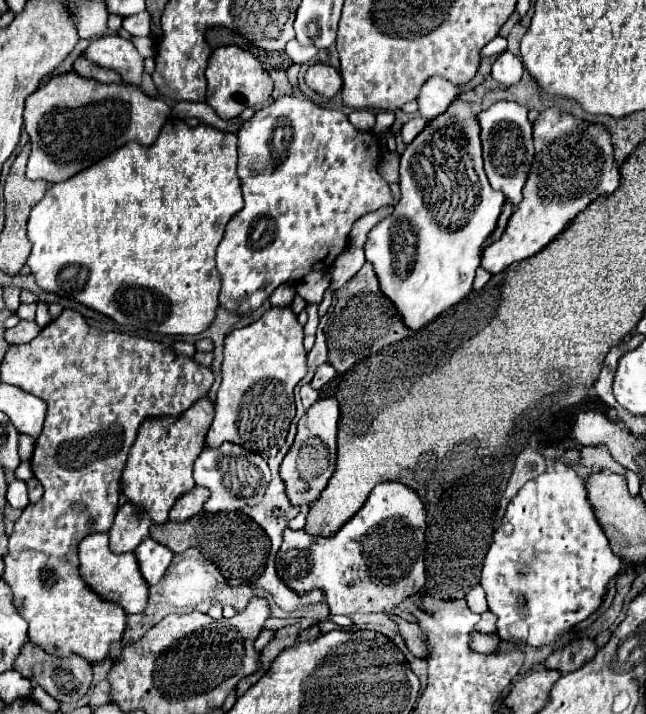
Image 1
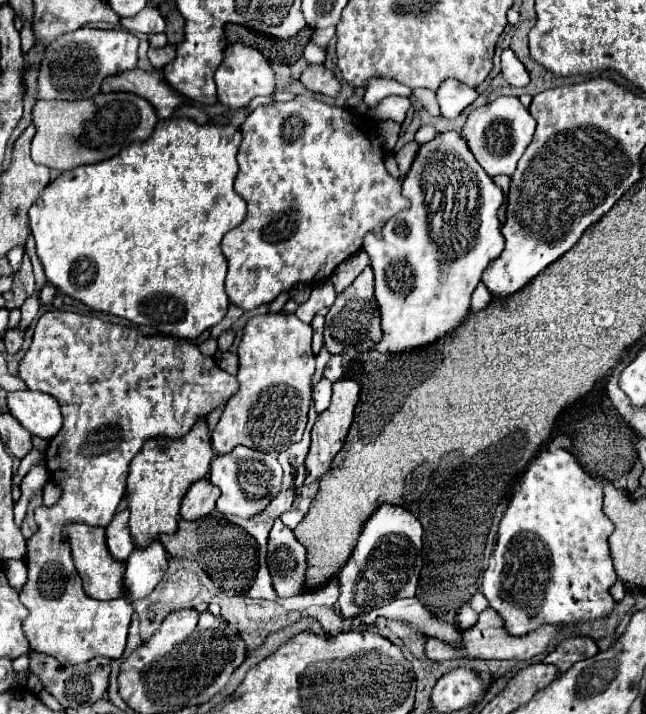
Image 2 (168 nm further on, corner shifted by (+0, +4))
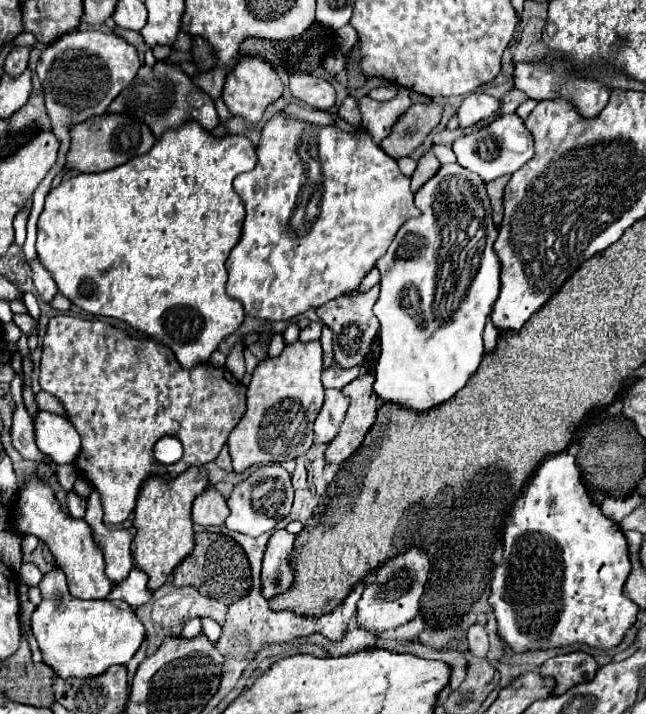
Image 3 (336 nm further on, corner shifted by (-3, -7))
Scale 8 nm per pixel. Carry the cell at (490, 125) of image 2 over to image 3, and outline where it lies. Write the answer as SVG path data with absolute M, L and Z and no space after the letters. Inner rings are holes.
M501 114L489 126L471 132L467 136L459 136L453 142L453 152L463 168L477 172L485 182L491 182L499 176L513 174L521 166L525 166L533 158L533 144L531 144L531 134L527 132L523 120L517 114Z

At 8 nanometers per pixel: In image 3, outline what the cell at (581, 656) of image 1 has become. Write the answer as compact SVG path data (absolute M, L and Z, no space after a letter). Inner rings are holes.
M571 652L563 656L549 658L541 666L541 676L555 678L555 694L565 694L569 688L589 682L591 676L599 670L599 664L591 654L585 652Z

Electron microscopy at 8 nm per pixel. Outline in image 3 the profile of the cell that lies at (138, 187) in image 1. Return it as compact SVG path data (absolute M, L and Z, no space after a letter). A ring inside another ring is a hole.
M187 122L181 128L175 130L167 130L155 144L153 148L143 154L137 156L133 160L129 160L123 166L117 166L113 170L107 172L99 172L99 174L75 174L67 180L63 180L57 188L53 188L47 194L45 200L45 208L39 216L39 232L37 232L37 254L43 262L43 266L53 274L59 292L71 300L71 304L87 310L89 314L95 316L109 316L109 318L117 318L123 320L127 324L131 324L133 328L149 334L151 338L159 340L161 344L165 344L167 348L171 348L175 352L175 358L179 360L179 364L183 368L193 368L197 364L205 364L209 362L209 356L217 350L219 342L223 338L227 338L229 334L233 334L241 322L245 320L245 310L243 304L235 298L229 298L225 292L225 282L227 282L227 270L225 270L225 260L229 258L229 252L235 248L235 244L241 238L241 228L243 228L243 220L245 220L245 206L239 198L239 194L233 190L233 180L235 176L239 176L241 172L249 172L253 170L257 164L257 154L255 154L255 146L249 138L245 136L223 136L221 140L217 140L213 134L209 134L207 130L203 130L199 124L195 122Z

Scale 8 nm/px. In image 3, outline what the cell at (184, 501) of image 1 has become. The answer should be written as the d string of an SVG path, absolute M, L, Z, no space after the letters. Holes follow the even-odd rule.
M207 486L193 504L193 522L199 526L219 526L229 514L227 502L213 486Z

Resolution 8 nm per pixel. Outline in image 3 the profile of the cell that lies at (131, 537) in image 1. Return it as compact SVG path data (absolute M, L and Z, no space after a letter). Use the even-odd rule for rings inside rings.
M94 490L89 496L89 506L84 520L93 530L95 544L105 556L105 572L113 584L119 584L131 572L131 540L135 528L109 528L102 518L102 505L99 494Z

